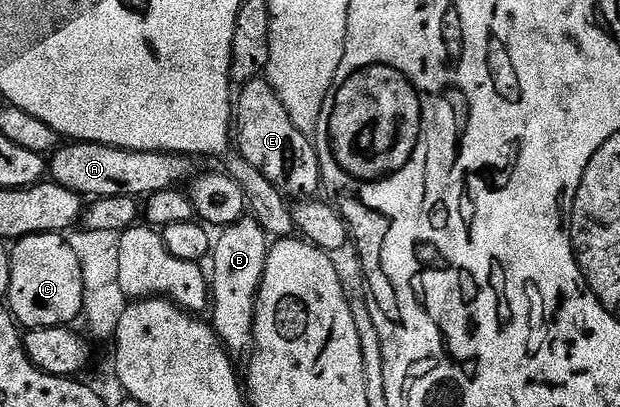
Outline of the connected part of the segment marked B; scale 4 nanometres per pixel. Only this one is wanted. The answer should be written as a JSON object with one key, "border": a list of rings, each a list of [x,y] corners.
{"border":[[[244,216],[226,227],[216,239],[213,248],[213,327],[228,352],[246,353],[252,347],[255,334],[255,300],[265,274],[270,241],[267,232],[253,216]]]}

